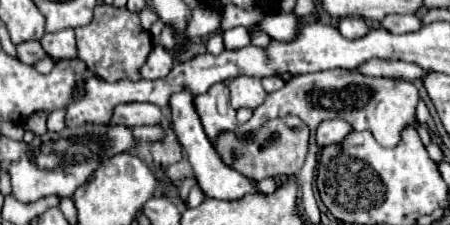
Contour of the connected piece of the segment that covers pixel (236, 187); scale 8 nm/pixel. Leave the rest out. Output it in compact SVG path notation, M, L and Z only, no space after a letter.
M183 88L183 92L177 92L177 94L171 96L169 110L171 110L171 122L173 122L173 128L175 128L177 140L179 140L179 144L185 150L185 156L187 156L191 168L193 168L193 174L197 178L197 184L199 184L201 192L207 198L217 198L217 200L239 200L239 198L243 198L249 192L259 192L249 182L249 178L245 178L243 174L239 174L233 168L229 168L227 164L223 164L219 152L215 152L213 142L203 132L203 126L201 126L199 114L195 112L195 102L193 100L195 100L193 92L189 92L187 88Z

